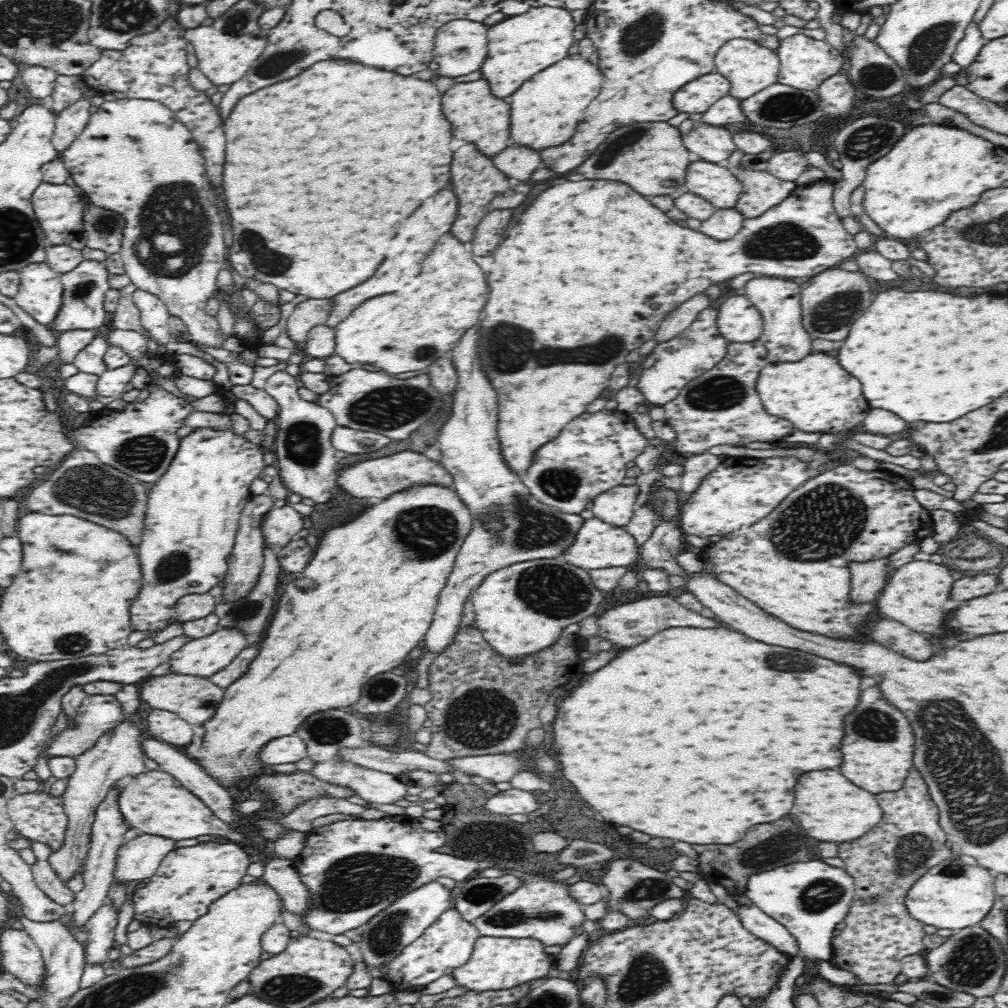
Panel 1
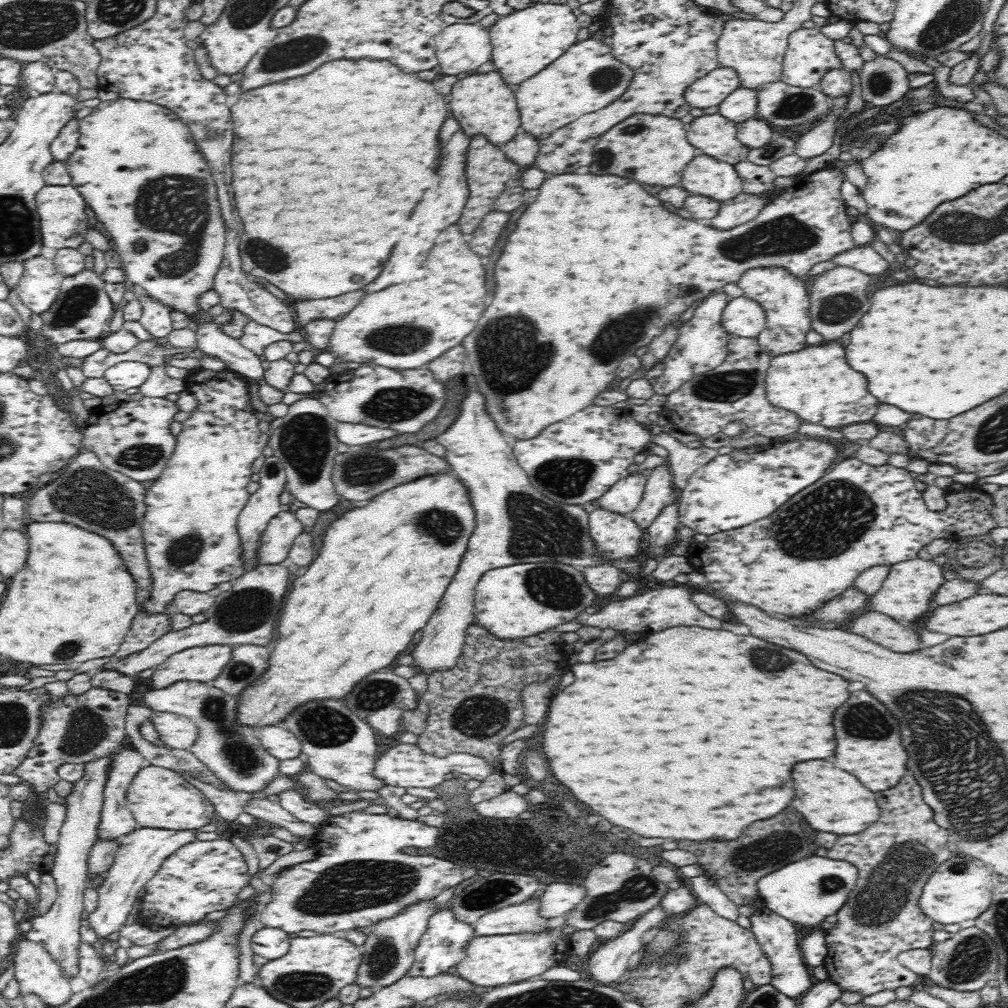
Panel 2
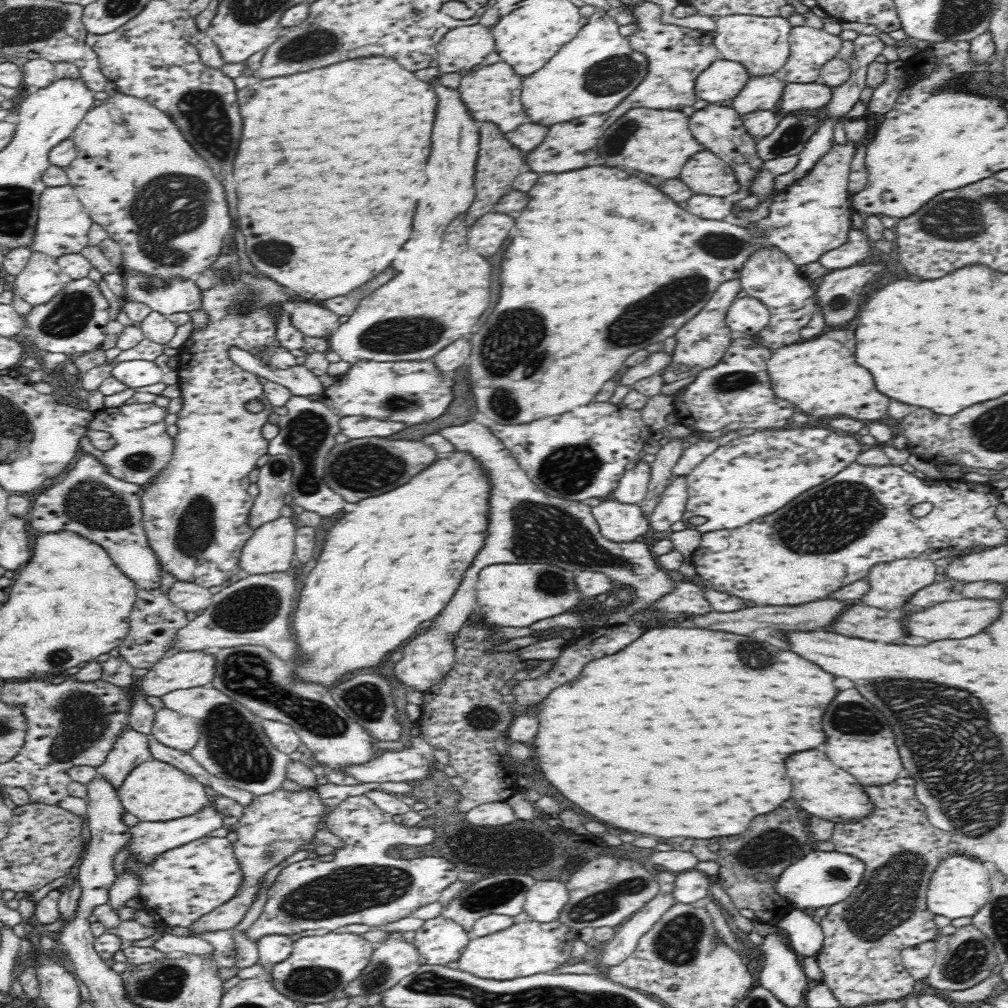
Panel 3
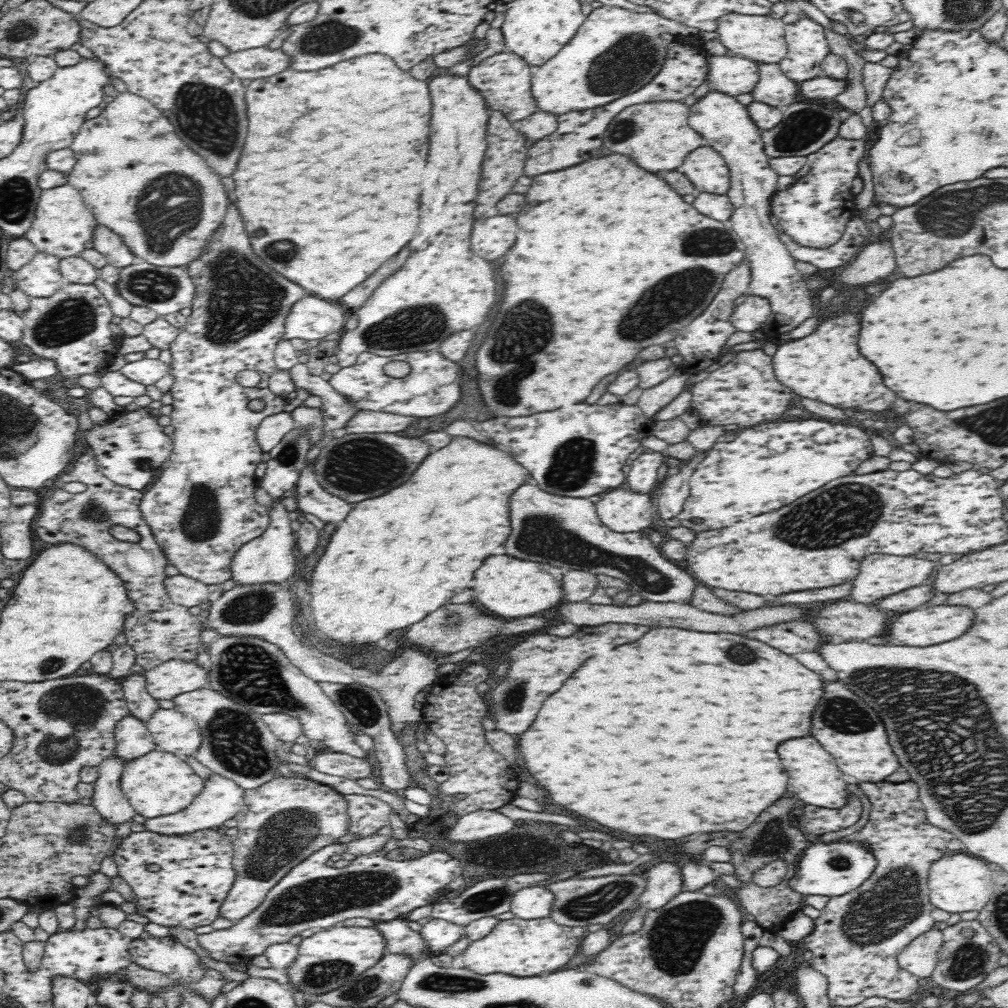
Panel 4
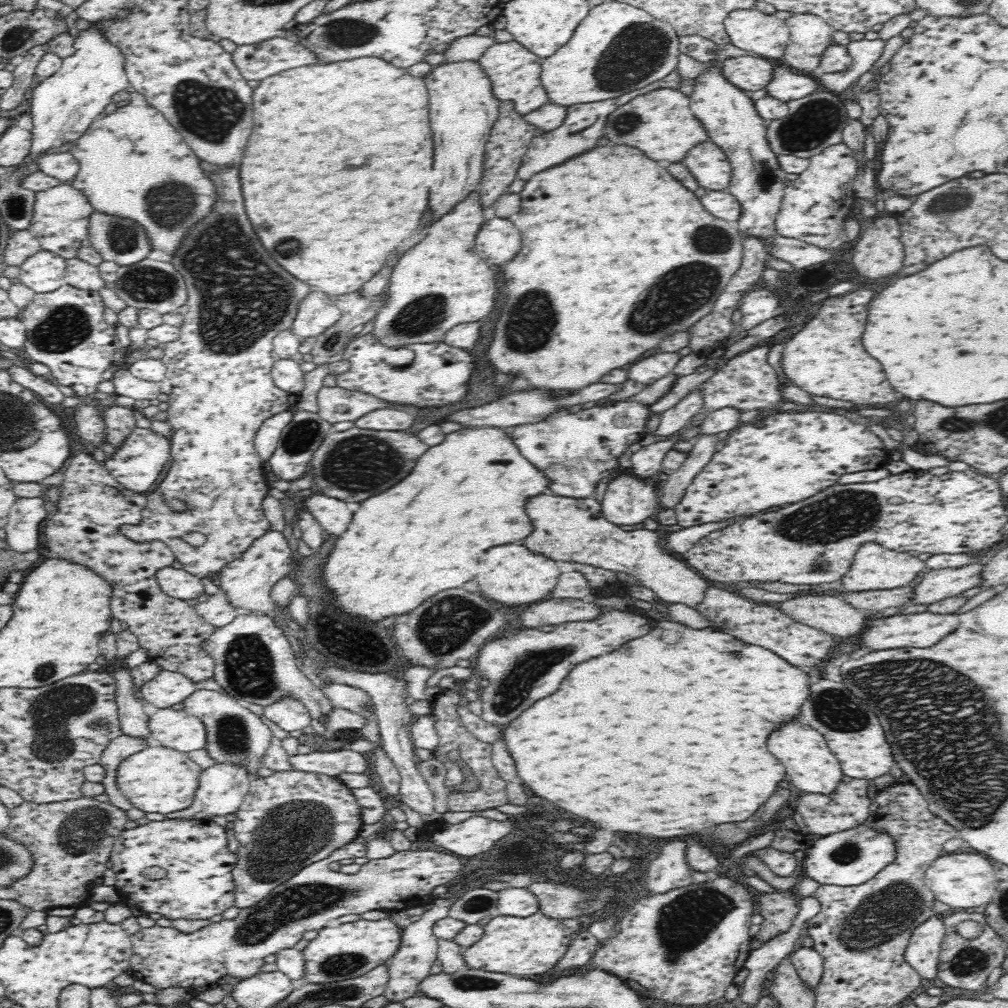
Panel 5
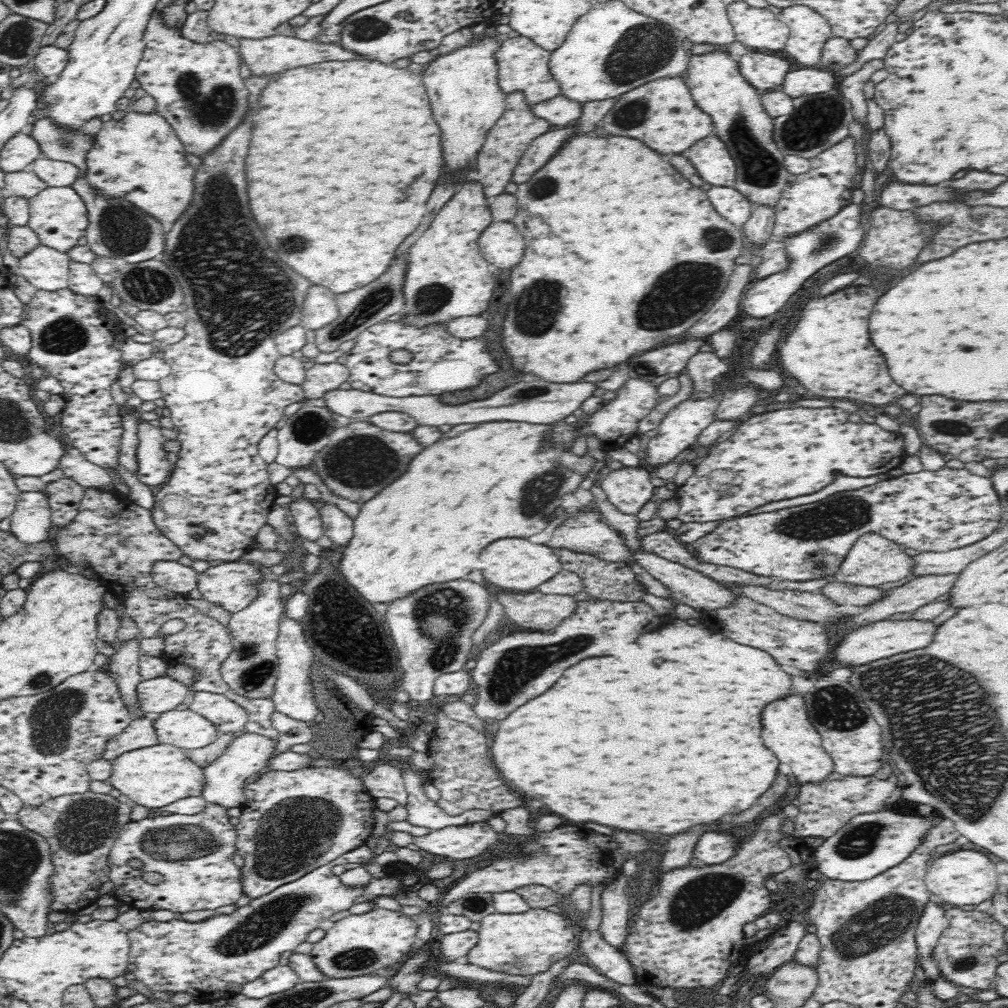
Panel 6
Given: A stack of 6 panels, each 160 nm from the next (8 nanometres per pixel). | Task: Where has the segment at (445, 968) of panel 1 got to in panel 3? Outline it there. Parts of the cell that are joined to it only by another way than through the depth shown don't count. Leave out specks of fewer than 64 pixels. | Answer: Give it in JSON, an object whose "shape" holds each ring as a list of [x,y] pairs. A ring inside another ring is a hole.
{"shape":[[[439,915],[426,920],[420,929],[410,934],[409,939],[419,952],[421,964],[446,965],[460,958],[471,935],[460,924]]]}

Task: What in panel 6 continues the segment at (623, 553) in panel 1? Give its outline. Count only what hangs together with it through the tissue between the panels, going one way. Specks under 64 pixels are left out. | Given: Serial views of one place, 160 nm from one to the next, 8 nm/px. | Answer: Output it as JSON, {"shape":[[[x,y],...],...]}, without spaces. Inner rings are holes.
{"shape":[[[624,466],[610,471],[601,482],[601,488],[608,497],[608,502],[626,514],[638,514],[655,498],[655,486],[650,483],[650,473],[643,466]]]}

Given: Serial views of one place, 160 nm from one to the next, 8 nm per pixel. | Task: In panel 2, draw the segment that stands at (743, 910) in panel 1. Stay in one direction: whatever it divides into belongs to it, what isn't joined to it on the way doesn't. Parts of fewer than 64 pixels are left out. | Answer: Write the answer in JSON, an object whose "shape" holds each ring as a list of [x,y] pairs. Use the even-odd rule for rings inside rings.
{"shape":[[[760,907],[751,917],[752,929],[758,944],[762,947],[768,961],[770,961],[770,985],[785,996],[796,998],[804,995],[816,982],[809,967],[803,961],[802,951],[798,947],[801,934],[799,927],[790,920],[770,911],[768,907]]]}

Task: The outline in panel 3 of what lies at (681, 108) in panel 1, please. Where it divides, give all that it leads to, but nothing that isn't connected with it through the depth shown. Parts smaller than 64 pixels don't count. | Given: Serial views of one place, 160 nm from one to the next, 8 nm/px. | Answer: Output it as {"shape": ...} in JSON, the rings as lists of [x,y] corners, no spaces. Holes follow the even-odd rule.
{"shape":[[[714,60],[698,76],[695,86],[697,98],[709,103],[737,97],[752,76],[741,62]]]}

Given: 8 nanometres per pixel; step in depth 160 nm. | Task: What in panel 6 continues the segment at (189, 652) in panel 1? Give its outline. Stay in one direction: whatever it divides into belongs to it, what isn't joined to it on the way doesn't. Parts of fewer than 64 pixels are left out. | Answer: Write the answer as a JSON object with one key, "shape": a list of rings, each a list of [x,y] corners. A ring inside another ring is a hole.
{"shape":[[[164,673],[152,679],[142,680],[136,686],[136,701],[146,715],[155,715],[176,709],[178,704],[189,700],[188,687]]]}

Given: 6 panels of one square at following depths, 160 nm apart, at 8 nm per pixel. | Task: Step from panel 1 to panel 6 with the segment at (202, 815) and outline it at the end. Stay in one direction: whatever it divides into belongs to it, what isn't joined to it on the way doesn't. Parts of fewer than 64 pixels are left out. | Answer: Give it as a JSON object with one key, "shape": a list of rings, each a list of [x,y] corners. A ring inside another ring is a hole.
{"shape":[[[158,743],[129,750],[111,763],[113,771],[110,784],[113,788],[146,808],[162,808],[186,796],[200,796],[206,784],[204,769],[192,762],[185,750],[169,744]]]}

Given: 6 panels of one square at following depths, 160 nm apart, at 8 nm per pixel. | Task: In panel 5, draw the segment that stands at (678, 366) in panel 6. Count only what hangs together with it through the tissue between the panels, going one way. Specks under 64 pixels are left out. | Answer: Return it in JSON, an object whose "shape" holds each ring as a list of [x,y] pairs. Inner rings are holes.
{"shape":[[[658,351],[628,366],[628,379],[645,385],[654,384],[671,374],[681,358],[678,352]]]}

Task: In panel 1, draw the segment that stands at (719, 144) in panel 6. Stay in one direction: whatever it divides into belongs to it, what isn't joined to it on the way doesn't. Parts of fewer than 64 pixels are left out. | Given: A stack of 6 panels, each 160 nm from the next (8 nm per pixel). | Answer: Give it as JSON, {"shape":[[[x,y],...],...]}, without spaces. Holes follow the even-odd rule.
{"shape":[[[700,160],[688,166],[684,190],[705,198],[718,209],[734,208],[742,189],[740,180],[724,164]]]}

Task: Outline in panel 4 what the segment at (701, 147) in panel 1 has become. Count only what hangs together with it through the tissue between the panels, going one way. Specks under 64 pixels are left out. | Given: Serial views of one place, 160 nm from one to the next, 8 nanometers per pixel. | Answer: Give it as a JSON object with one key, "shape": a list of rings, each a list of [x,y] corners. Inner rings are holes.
{"shape":[[[710,90],[708,94],[698,98],[696,102],[689,106],[689,125],[698,131],[707,141],[708,145],[718,151],[725,159],[728,166],[728,178],[730,178],[730,188],[727,190],[730,202],[734,210],[729,221],[732,230],[741,238],[745,244],[746,259],[751,266],[751,281],[749,282],[749,294],[767,298],[771,304],[771,316],[774,319],[775,326],[779,329],[776,334],[784,334],[796,326],[800,326],[806,318],[810,318],[812,312],[812,300],[810,300],[810,291],[802,279],[802,274],[796,269],[794,263],[796,259],[790,255],[790,251],[778,237],[778,229],[774,227],[770,218],[771,200],[774,194],[778,192],[778,174],[770,165],[770,157],[766,154],[764,141],[761,139],[761,129],[755,125],[750,116],[747,106],[738,102],[735,96],[724,94],[717,90]]]}

